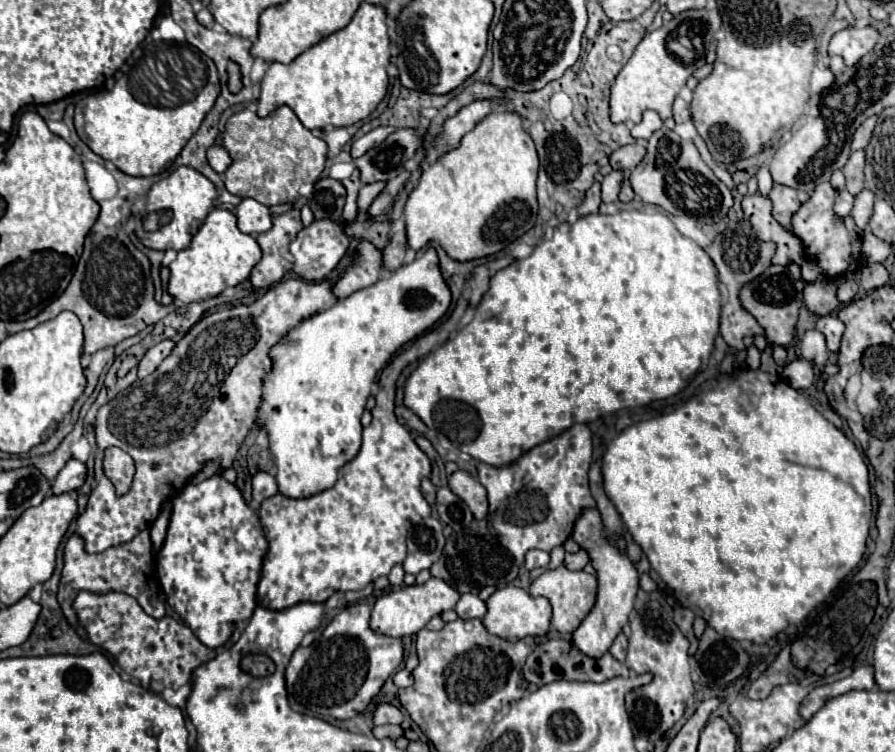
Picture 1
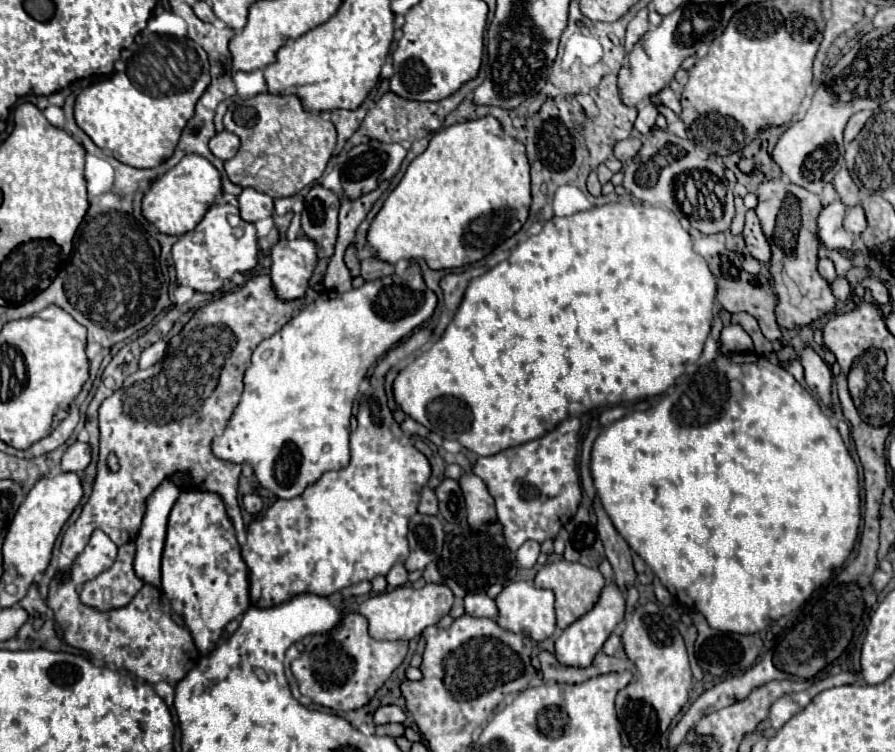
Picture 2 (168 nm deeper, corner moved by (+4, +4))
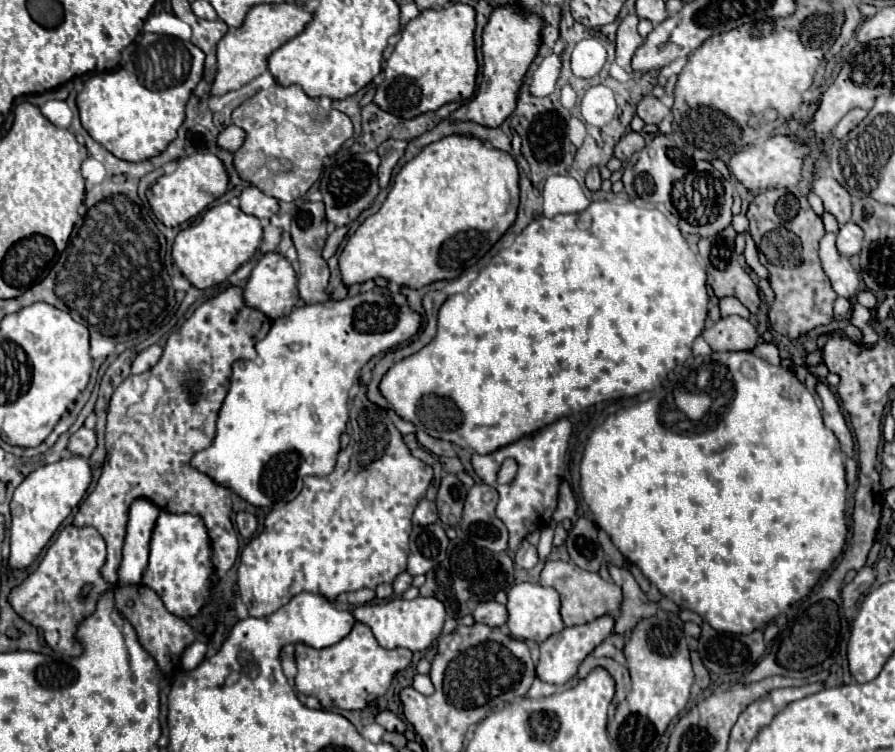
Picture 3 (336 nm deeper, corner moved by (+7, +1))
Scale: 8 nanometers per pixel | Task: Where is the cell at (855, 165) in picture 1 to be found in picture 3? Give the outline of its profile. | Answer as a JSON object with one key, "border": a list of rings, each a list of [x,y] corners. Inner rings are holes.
{"border":[[[824,176],[818,178],[814,182],[814,192],[822,198],[824,208],[836,216],[838,224],[844,224],[852,218],[852,202],[850,202],[850,194],[842,188],[842,184],[838,180],[834,180],[832,176]]]}

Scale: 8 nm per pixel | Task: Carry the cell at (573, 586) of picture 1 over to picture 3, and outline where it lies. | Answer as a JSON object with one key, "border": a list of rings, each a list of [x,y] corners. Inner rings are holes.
{"border":[[[556,560],[556,562],[546,562],[542,574],[540,574],[540,584],[542,586],[552,586],[562,600],[562,608],[560,608],[560,616],[562,622],[566,626],[578,626],[578,624],[586,624],[602,614],[618,614],[618,606],[620,606],[620,598],[622,598],[622,590],[612,582],[612,612],[610,612],[610,604],[608,604],[608,588],[610,582],[602,580],[598,574],[588,572],[578,568],[574,562],[564,562],[564,560]]]}

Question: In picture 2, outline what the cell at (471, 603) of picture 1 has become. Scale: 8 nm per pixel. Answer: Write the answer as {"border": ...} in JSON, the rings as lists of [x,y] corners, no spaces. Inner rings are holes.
{"border":[[[487,593],[467,595],[463,605],[465,605],[467,615],[471,615],[471,617],[491,617],[491,619],[495,619],[497,613],[499,613],[497,603],[491,597],[487,597]]]}

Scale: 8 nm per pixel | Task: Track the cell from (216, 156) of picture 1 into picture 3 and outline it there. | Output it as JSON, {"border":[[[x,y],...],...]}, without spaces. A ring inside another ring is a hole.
{"border":[[[230,124],[230,126],[228,126],[226,130],[222,130],[220,136],[218,136],[218,146],[220,146],[222,150],[230,152],[230,154],[234,154],[234,152],[242,146],[242,142],[244,142],[244,132],[242,132],[238,126],[234,126],[234,124]]]}

